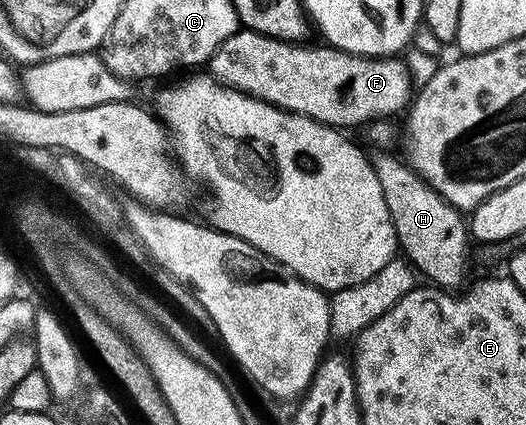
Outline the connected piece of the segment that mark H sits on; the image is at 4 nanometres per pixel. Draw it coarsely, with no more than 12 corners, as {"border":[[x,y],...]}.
{"border":[[369,157],[398,249],[458,291],[468,223],[402,157]]}

